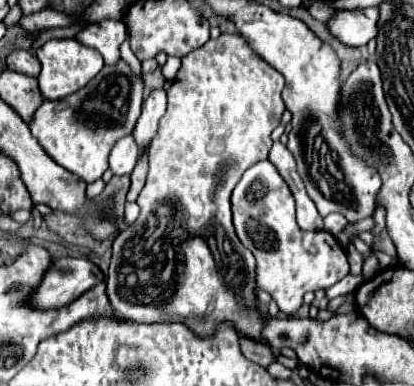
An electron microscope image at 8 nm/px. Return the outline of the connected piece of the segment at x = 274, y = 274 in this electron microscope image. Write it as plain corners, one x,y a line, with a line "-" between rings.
269,160
257,162
243,174
233,190
231,204
237,236
257,260
257,286
271,294
281,312
297,312
305,292
315,292
319,288
327,290
349,274
345,250
333,234
325,230
303,232
297,226
291,190

